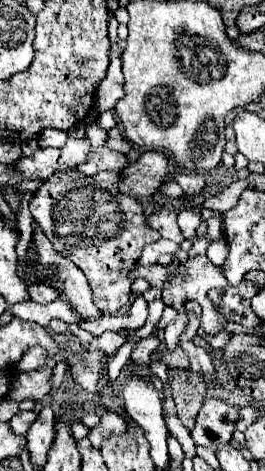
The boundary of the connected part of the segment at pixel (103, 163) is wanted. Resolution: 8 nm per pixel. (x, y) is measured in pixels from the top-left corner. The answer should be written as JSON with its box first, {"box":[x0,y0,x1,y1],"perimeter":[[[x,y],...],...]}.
{"box":[76,146,128,176],"perimeter":[[[100,146],[100,148],[94,148],[94,150],[92,150],[92,158],[88,158],[88,162],[76,166],[76,170],[78,170],[80,174],[92,176],[92,174],[102,172],[102,170],[120,172],[124,166],[128,166],[128,160],[126,160],[124,154],[112,152],[110,148]]]}

